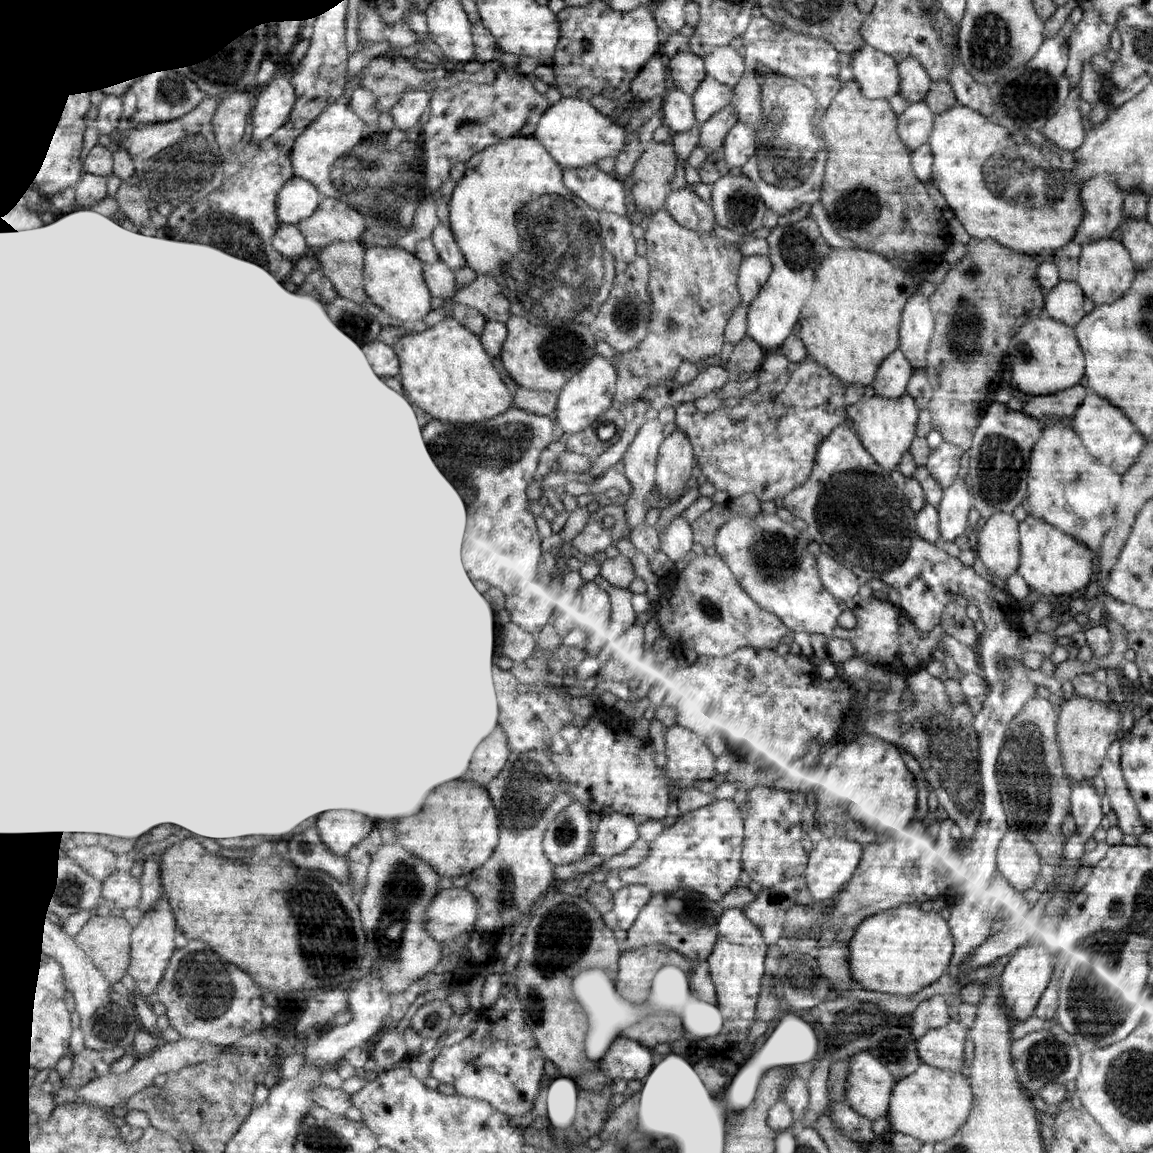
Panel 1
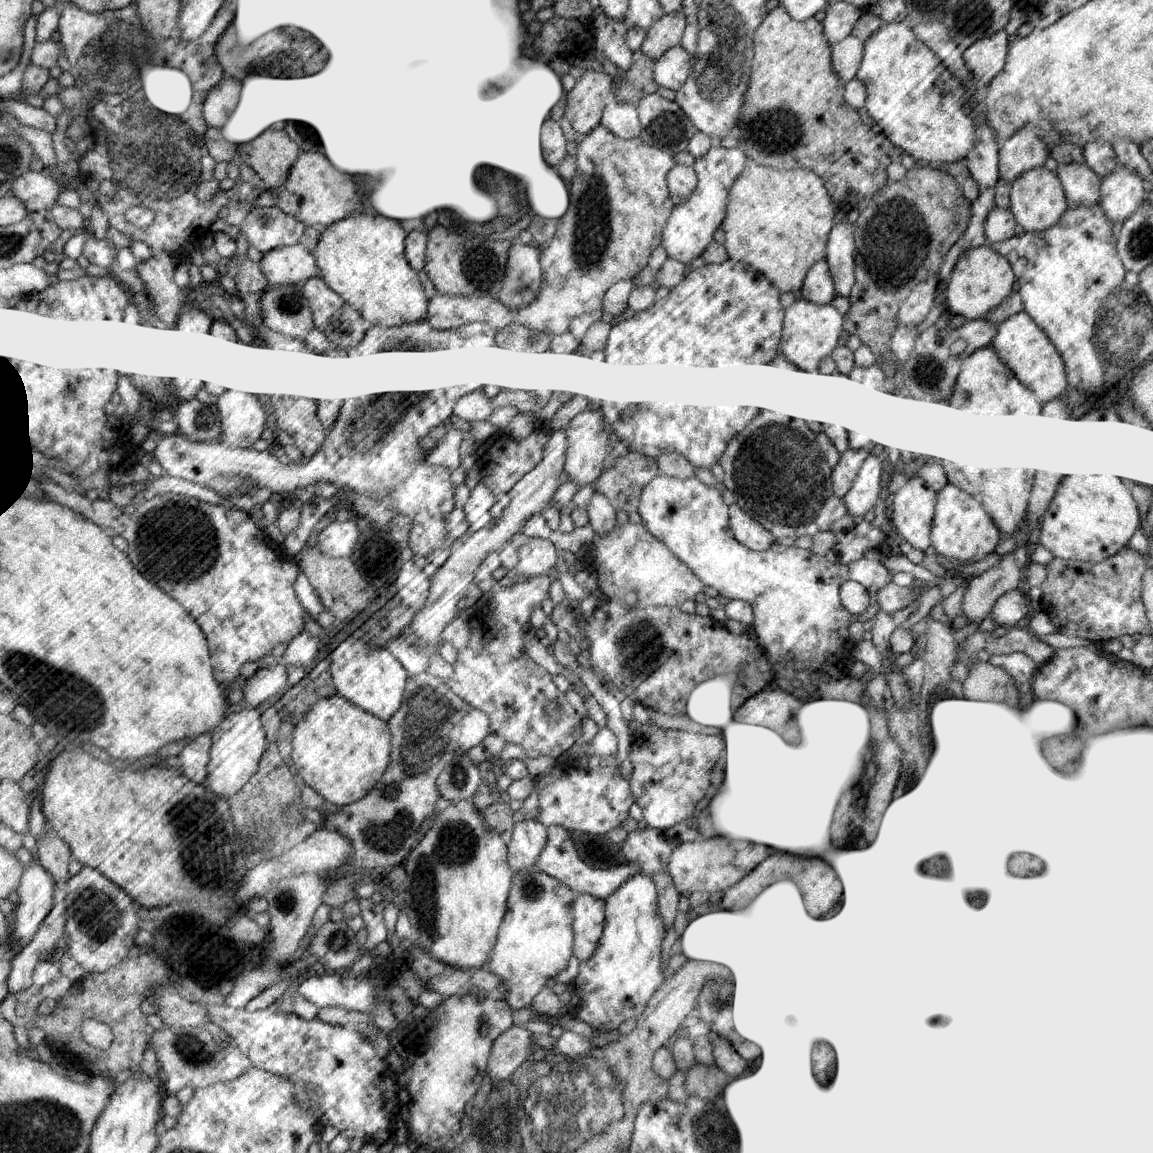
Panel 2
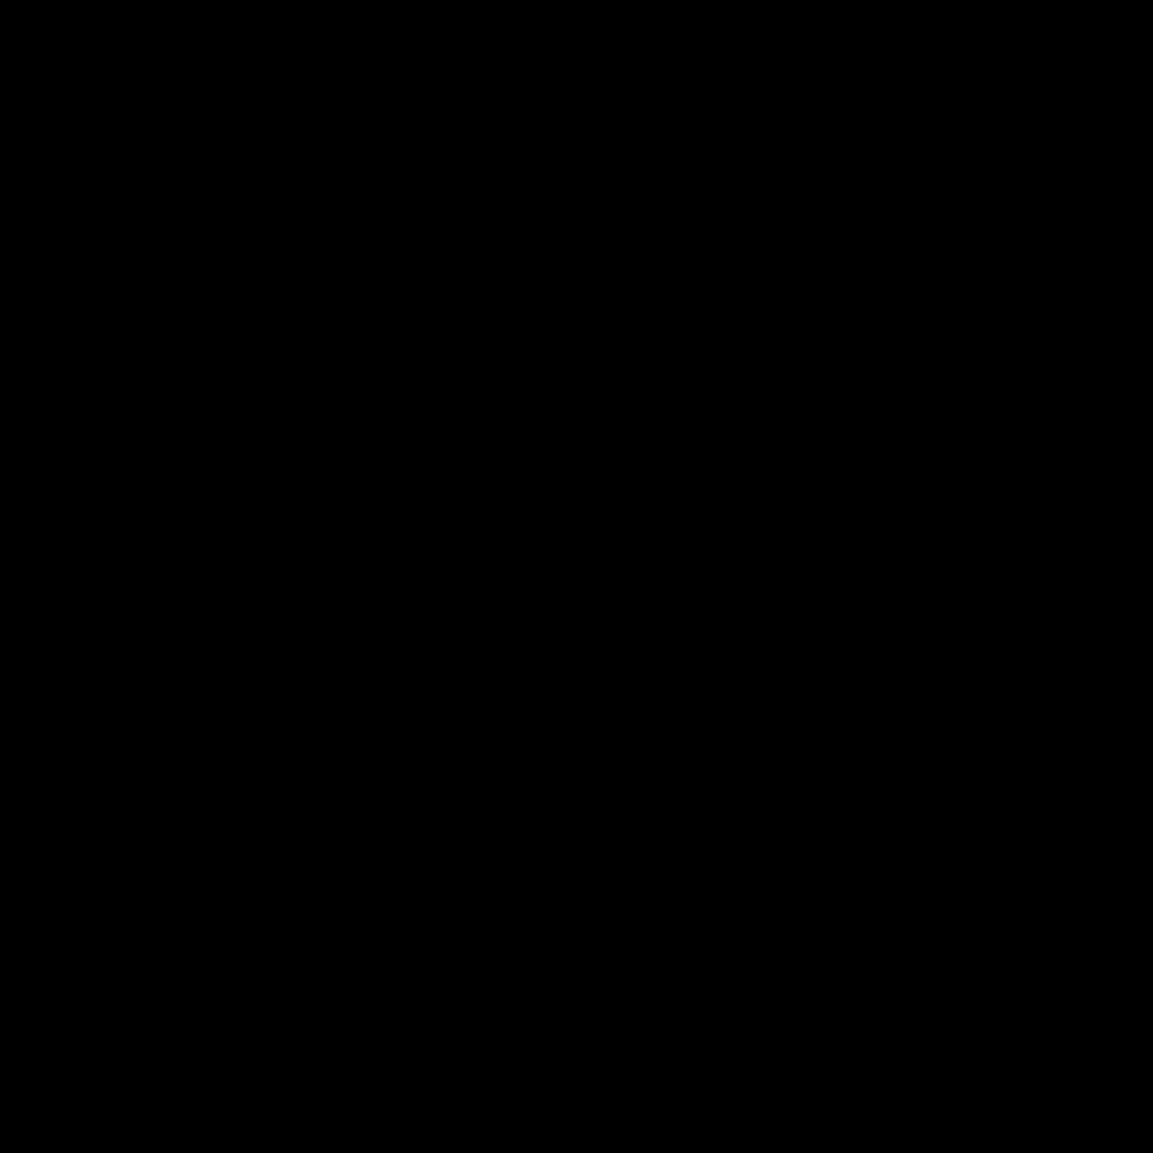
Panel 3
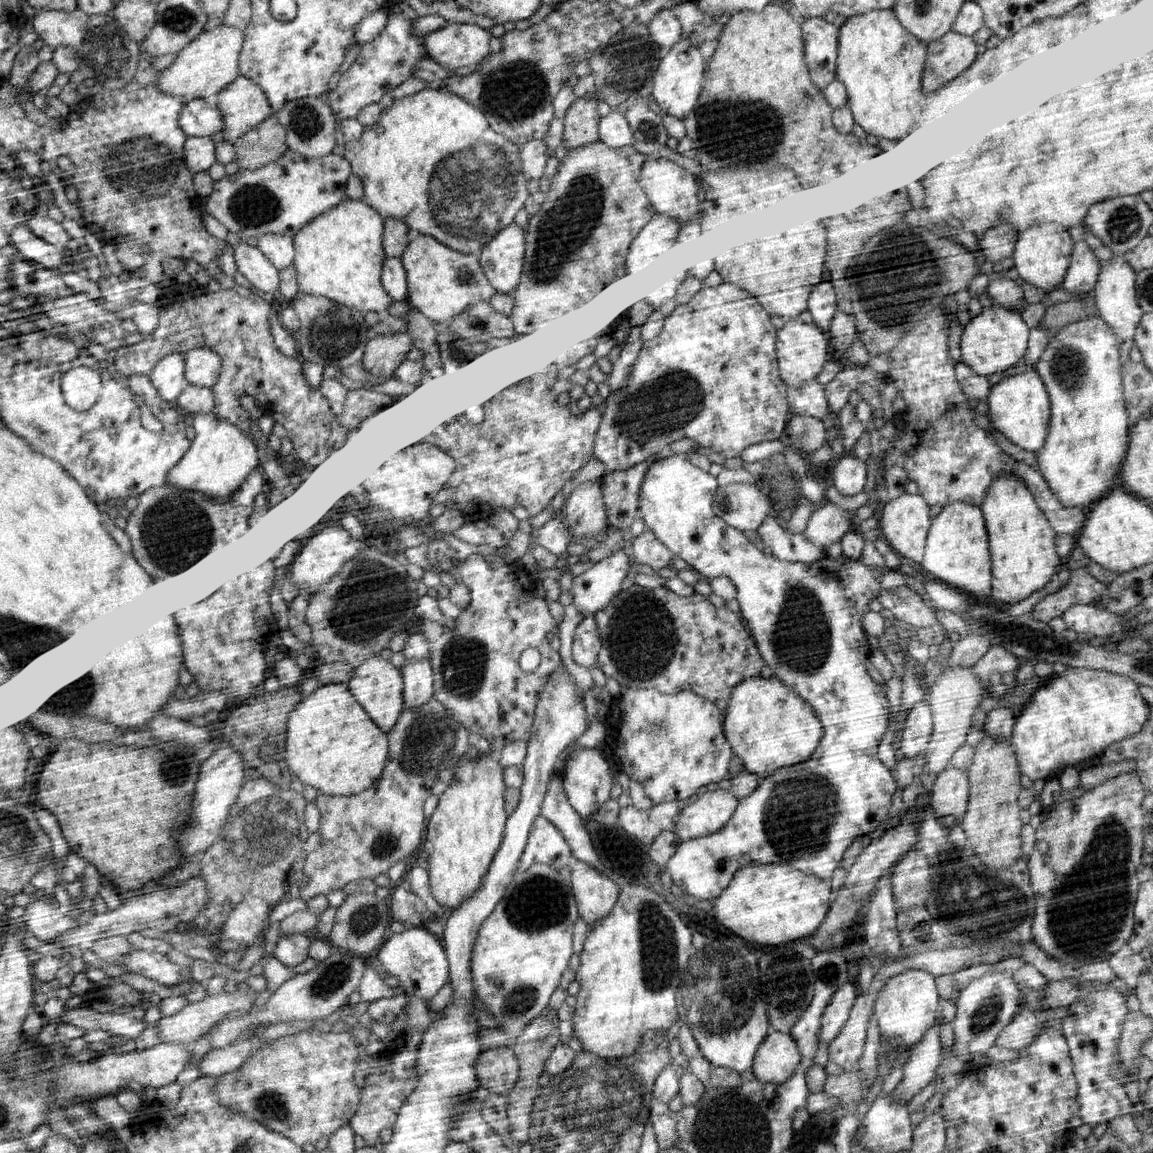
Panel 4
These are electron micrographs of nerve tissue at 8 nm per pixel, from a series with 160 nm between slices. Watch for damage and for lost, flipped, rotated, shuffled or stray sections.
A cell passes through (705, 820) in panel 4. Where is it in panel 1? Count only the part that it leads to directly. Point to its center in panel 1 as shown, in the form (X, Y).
(831, 864)

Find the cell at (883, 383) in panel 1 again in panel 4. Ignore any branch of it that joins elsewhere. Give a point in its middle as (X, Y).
(822, 305)

